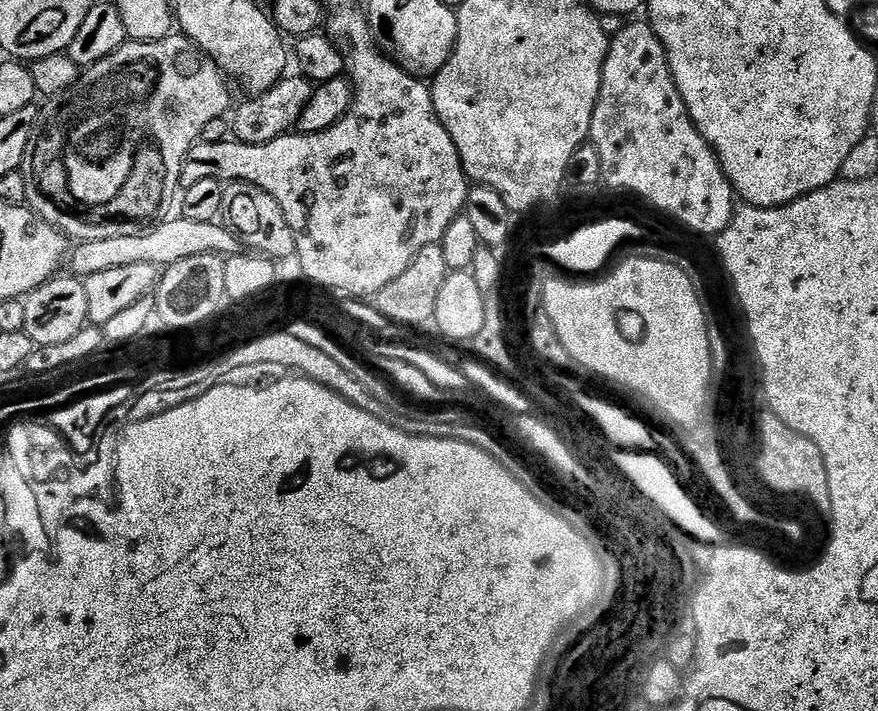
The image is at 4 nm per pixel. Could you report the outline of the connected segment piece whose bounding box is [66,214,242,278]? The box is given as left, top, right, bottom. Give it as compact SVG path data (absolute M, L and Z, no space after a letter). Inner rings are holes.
M180 214L177 215L177 220L165 218L155 228L142 234L79 241L68 253L66 268L72 271L69 273L73 277L83 278L90 274L99 274L102 270L114 270L117 266L138 266L138 262L167 266L195 255L235 254L241 248L241 241L234 238L223 223L194 222Z

